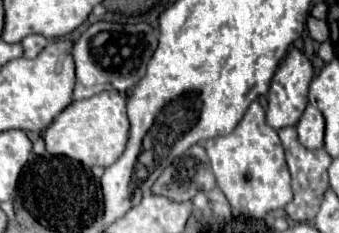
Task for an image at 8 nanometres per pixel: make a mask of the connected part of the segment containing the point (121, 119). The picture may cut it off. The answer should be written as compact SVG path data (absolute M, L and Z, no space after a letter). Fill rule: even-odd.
M102 91L90 99L74 101L44 131L46 151L80 161L83 167L110 167L126 149L130 121L126 115L126 99L118 91Z

